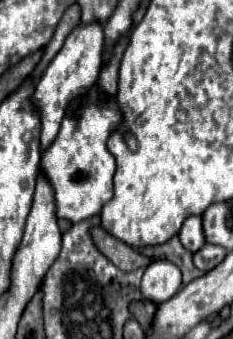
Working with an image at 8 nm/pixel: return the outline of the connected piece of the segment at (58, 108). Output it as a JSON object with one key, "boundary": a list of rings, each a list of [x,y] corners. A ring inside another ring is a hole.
{"boundary":[[[99,23],[77,25],[65,39],[65,45],[61,47],[61,51],[49,63],[47,71],[37,81],[35,91],[31,95],[31,103],[39,111],[39,117],[41,117],[41,149],[43,151],[57,137],[61,121],[69,115],[69,107],[73,105],[73,101],[85,97],[95,85],[97,75],[101,71],[101,63],[103,63],[103,43],[105,43],[103,35],[105,33]]]}

